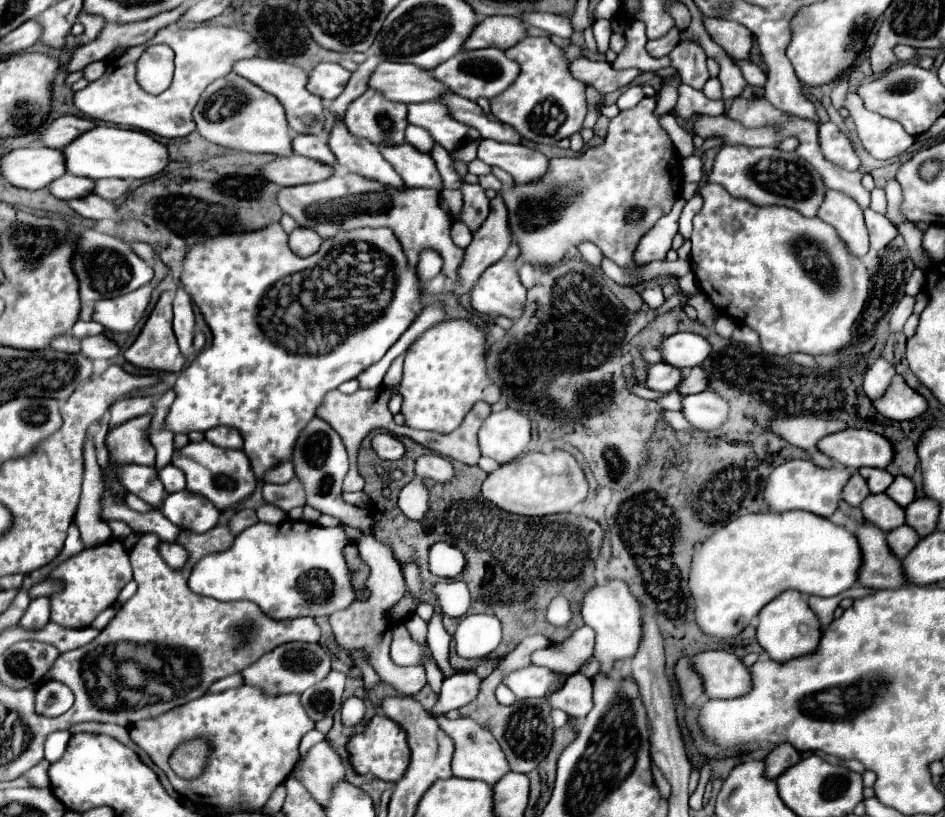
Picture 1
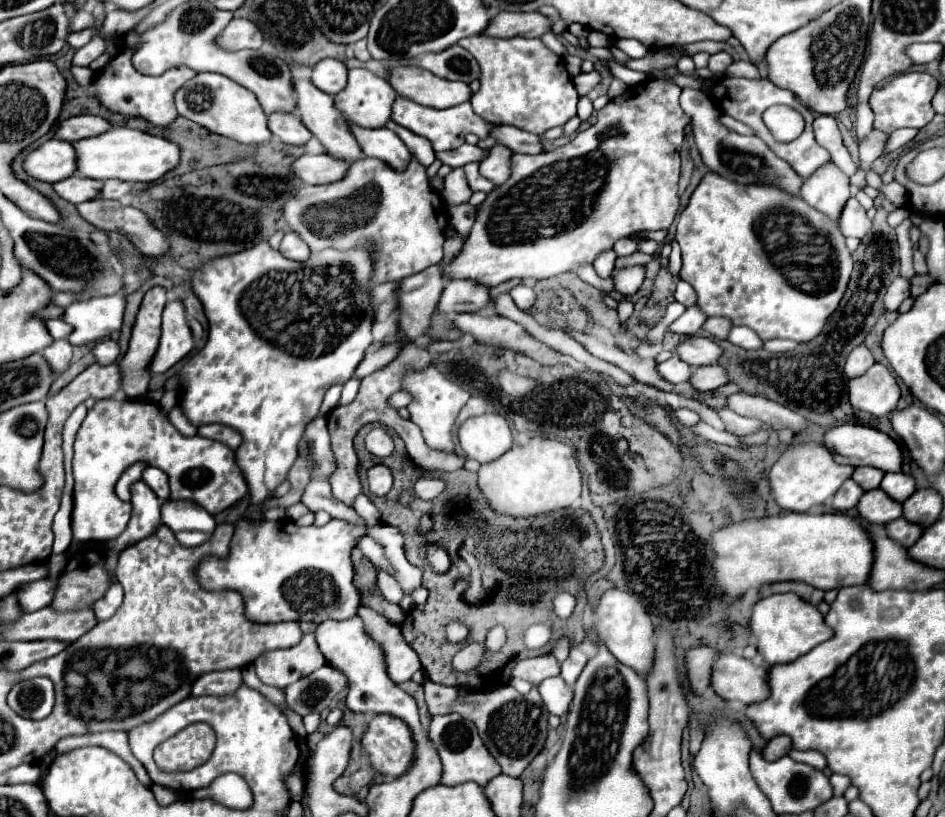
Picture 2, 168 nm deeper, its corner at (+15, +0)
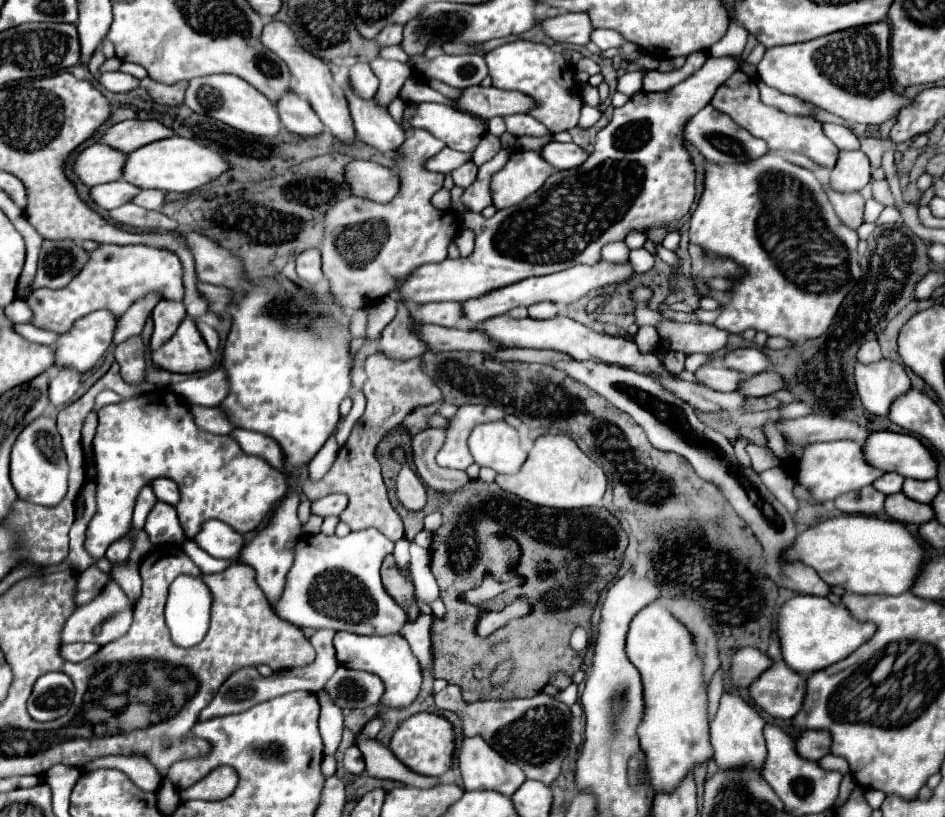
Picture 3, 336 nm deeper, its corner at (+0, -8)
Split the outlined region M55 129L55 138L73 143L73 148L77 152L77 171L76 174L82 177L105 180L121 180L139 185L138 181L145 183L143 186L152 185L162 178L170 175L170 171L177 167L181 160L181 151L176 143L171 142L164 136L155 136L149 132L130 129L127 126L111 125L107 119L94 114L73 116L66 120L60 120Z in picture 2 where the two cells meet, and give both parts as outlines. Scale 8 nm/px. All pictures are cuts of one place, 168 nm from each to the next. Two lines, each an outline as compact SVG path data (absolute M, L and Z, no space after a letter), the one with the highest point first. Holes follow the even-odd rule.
M94 114L73 116L66 120L60 120L55 129L55 138L70 143L98 137L102 133L116 128L107 119Z
M116 126L98 137L73 142L73 148L77 152L76 174L104 182L112 179L131 182L135 186L139 185L138 181L147 186L167 177L182 157L178 145L164 136L158 137L127 126Z

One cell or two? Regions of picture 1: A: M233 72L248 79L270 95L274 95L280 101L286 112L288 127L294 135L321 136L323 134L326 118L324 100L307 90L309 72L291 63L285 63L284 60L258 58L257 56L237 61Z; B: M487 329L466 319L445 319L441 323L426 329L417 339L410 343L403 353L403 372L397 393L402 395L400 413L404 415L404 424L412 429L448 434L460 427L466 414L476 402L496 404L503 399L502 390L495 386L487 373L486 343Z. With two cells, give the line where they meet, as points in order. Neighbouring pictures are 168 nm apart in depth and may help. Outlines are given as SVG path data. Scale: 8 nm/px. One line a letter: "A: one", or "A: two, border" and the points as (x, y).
A: one
B: one

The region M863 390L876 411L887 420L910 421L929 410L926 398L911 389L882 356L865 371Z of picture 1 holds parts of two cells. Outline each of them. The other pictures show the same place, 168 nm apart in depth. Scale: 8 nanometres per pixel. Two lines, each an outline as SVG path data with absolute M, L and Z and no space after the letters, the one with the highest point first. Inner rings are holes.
M882 356L869 365L863 380L863 390L865 395L868 396L868 400L875 402L881 399L896 374L895 367Z
M896 374L881 399L873 402L876 411L887 420L903 422L919 418L929 410L926 398L911 389L902 376Z

